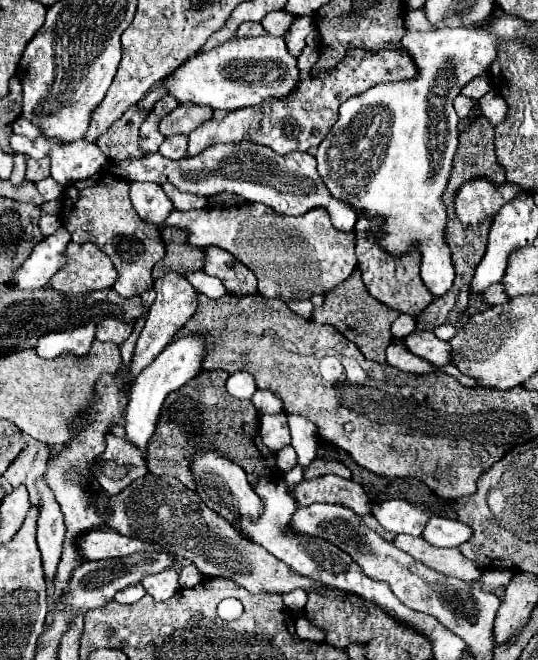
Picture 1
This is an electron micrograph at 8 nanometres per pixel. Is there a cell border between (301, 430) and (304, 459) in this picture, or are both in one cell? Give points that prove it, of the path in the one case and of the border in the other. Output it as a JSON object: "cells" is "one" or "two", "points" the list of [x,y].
{"cells":"one","points":[[301,445]]}

